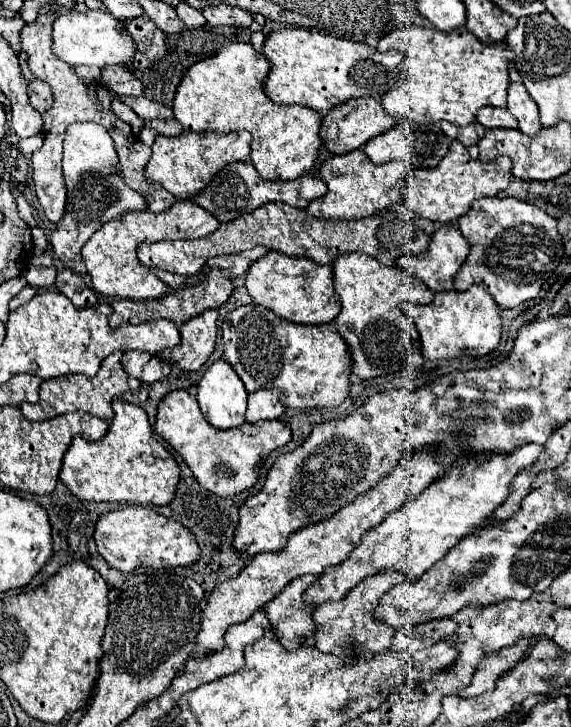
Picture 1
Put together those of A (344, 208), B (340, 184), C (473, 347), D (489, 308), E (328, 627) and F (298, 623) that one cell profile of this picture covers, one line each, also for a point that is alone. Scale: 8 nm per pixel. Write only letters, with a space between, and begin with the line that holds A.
A B
C D
E
F

